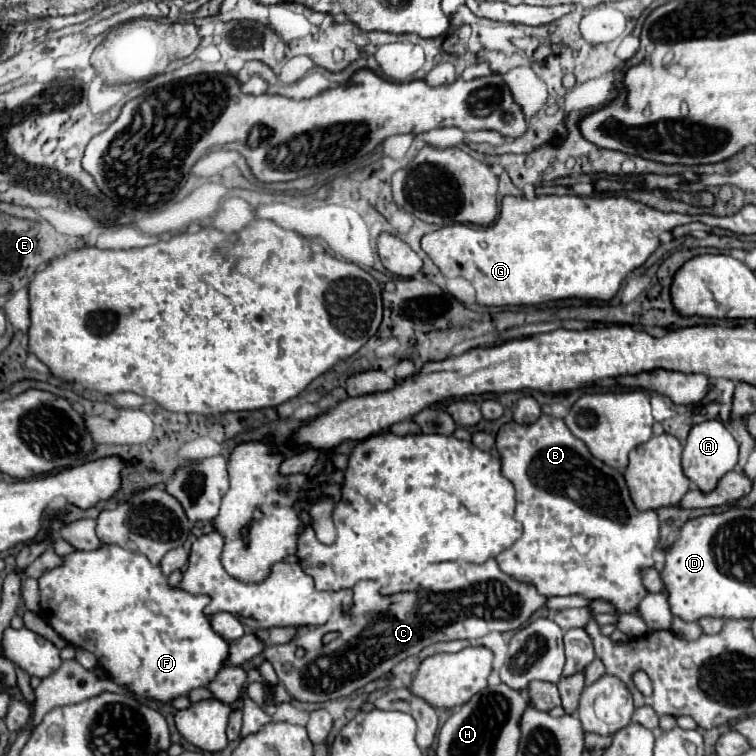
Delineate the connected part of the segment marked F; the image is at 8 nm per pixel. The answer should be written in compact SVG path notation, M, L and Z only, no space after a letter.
M102 544L98 550L94 552L82 552L82 550L76 550L68 556L64 556L64 562L62 566L54 568L54 570L48 570L40 576L40 616L60 634L64 636L74 648L84 648L92 654L96 654L96 658L100 660L100 664L108 670L110 674L110 680L118 682L118 684L124 684L130 692L134 692L136 696L144 696L144 698L152 698L152 700L162 700L162 702L168 702L176 696L186 696L192 688L198 688L198 686L206 686L216 674L218 670L222 668L222 662L224 662L224 656L228 654L228 642L224 638L220 638L212 628L210 628L210 622L208 622L208 616L202 612L204 606L210 602L208 596L192 596L184 590L180 590L178 586L176 588L170 588L168 586L168 578L160 572L160 566L152 566L150 560L142 554L136 554L136 552L130 552L130 550L124 550L120 546L112 546L112 544Z

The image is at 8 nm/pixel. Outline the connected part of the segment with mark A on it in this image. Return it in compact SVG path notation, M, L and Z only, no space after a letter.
M708 420L708 422L702 422L702 424L696 424L690 434L688 434L688 442L684 446L684 454L682 454L682 470L686 474L686 478L690 482L694 482L698 486L700 492L708 494L716 488L718 480L734 470L738 462L738 444L736 440L732 438L732 434L728 432L728 428L718 422L718 420Z

